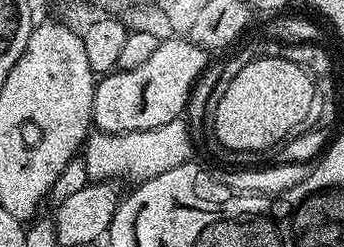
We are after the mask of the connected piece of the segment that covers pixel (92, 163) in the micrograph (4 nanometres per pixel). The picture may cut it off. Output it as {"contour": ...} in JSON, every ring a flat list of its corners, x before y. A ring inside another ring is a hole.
{"contour":[[182,117,170,120,167,124,143,131,125,131,123,133,91,132,81,151,81,162,87,169,87,178,97,182,111,182,115,178,128,178,131,184,147,182,151,178,161,176,161,172,169,172,169,168,177,168,181,164,192,161,191,141,193,135]]}

